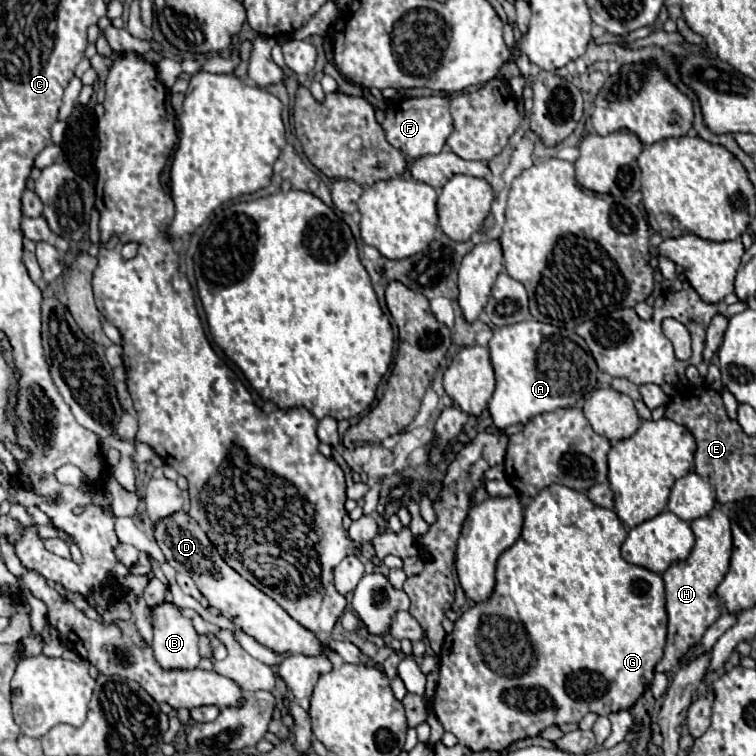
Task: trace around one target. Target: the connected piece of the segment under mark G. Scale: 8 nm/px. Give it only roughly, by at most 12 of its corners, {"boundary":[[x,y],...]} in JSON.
{"boundary":[[550,485],[446,635],[472,751],[630,709],[664,581]]}

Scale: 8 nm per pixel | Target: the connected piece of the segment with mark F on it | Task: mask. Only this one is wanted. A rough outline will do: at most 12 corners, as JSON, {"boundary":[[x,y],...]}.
{"boundary":[[446,97],[404,99],[382,123],[410,159],[440,153],[454,129]]}

